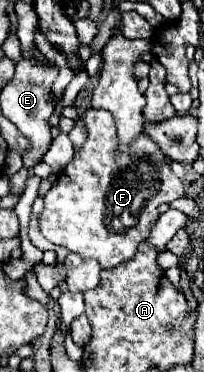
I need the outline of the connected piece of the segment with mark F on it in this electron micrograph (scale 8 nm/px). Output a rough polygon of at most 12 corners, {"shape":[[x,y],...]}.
{"shape":[[106,110],[44,196],[40,232],[114,268],[182,198],[142,134]]}

